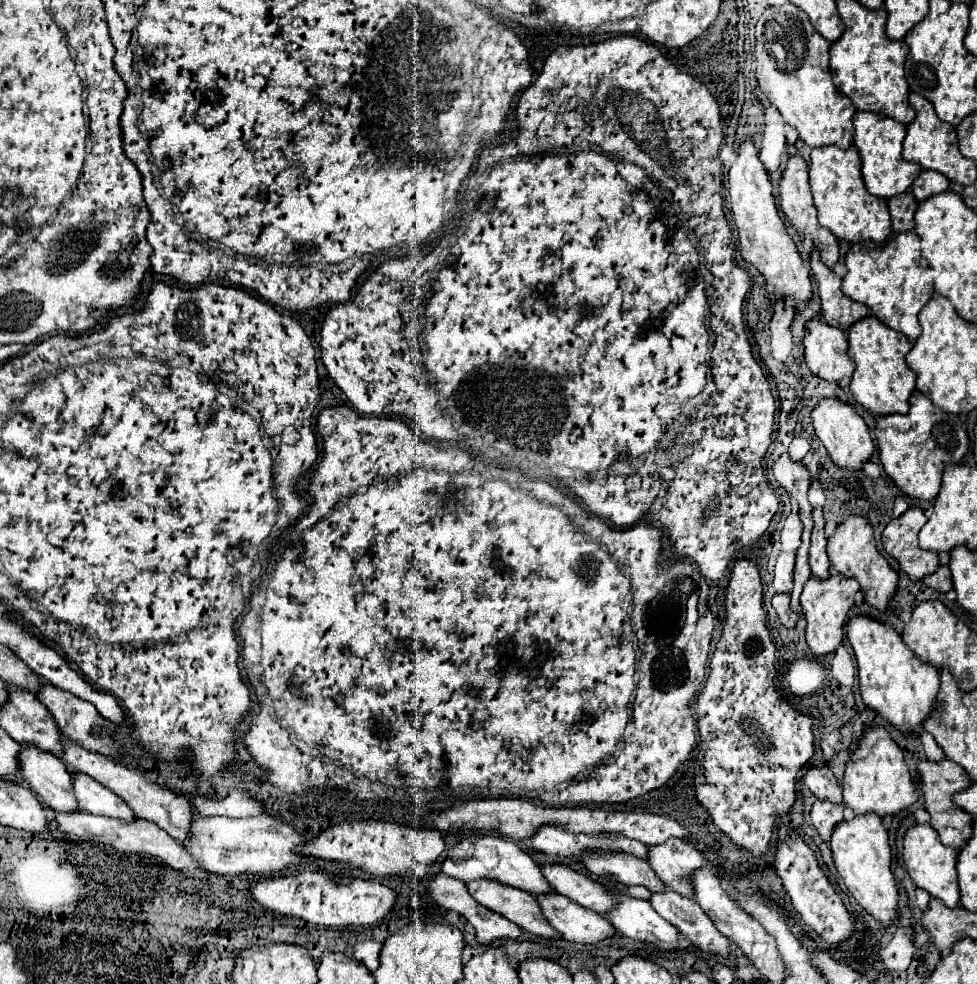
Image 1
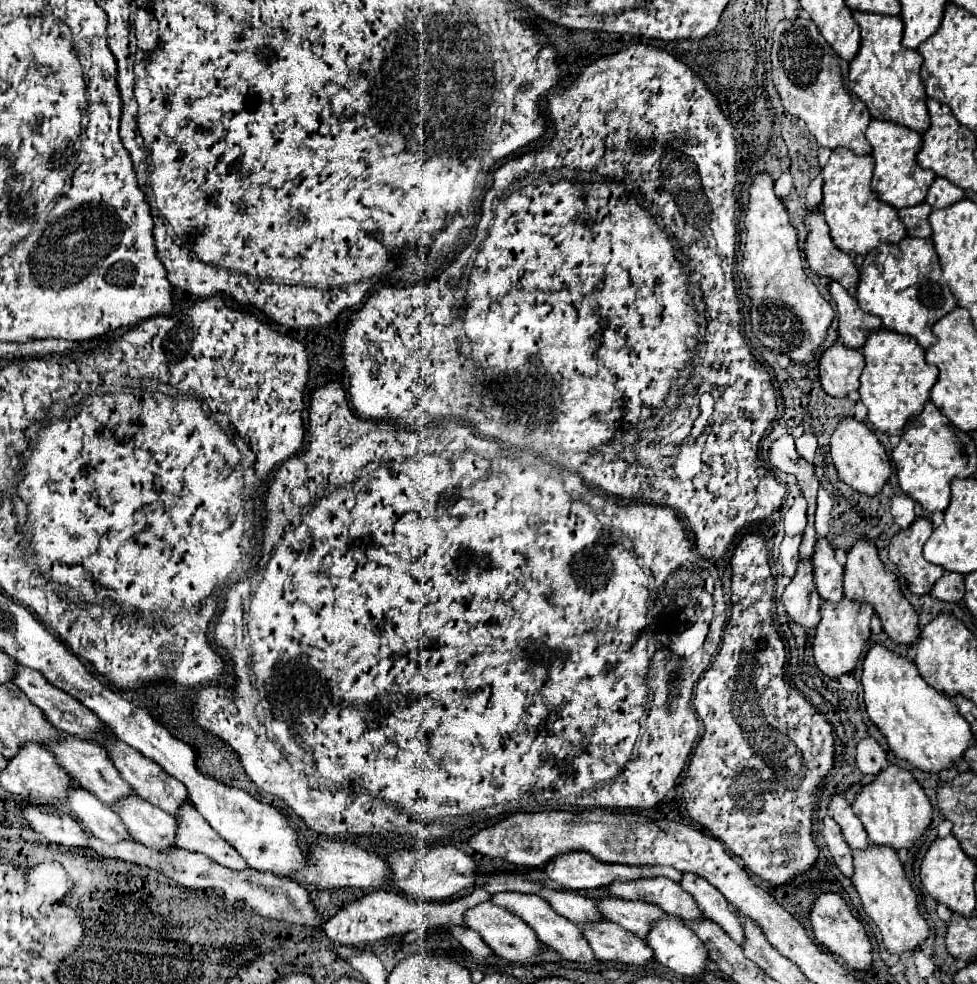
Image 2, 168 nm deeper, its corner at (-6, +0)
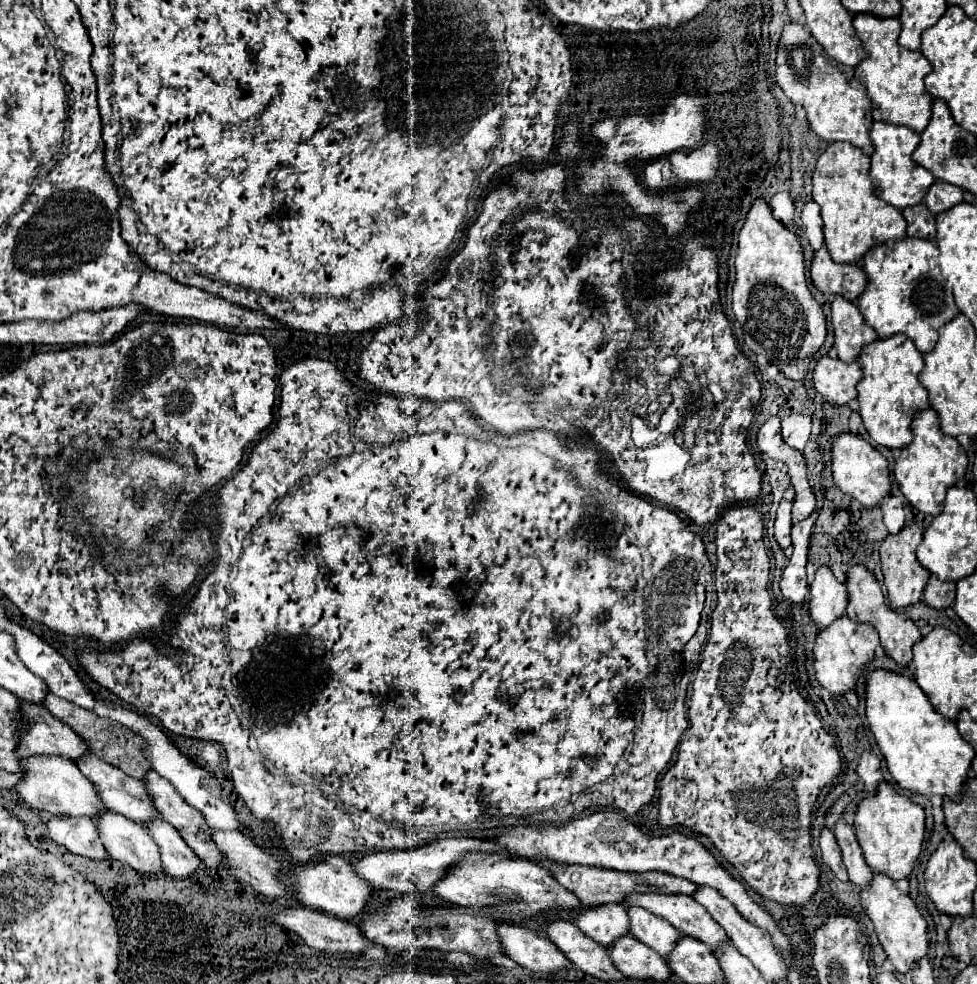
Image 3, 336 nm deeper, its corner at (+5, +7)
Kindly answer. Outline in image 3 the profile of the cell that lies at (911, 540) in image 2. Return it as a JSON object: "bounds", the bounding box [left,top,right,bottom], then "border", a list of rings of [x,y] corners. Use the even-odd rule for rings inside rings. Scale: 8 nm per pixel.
{"bounds":[881,523,929,609],"border":[[[907,523],[897,535],[887,535],[881,543],[881,569],[883,569],[883,577],[885,577],[885,587],[887,587],[887,599],[889,605],[893,609],[905,607],[905,605],[913,605],[917,601],[921,601],[923,595],[923,587],[929,579],[929,571],[925,571],[923,565],[919,565],[917,557],[915,557],[915,549],[921,543],[923,531],[917,523]]]}

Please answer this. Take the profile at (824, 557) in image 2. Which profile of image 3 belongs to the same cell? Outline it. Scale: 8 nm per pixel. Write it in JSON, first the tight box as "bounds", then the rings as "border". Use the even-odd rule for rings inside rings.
{"bounds":[809,567,845,627],"border":[[[819,567],[811,581],[811,599],[809,613],[817,627],[825,627],[837,617],[845,615],[845,587],[837,581],[829,567]]]}

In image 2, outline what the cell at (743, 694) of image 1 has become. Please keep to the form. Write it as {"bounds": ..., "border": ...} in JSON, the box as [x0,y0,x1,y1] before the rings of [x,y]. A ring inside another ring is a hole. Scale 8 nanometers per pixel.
{"bounds":[682,534,834,886],"border":[[[746,534],[736,544],[730,566],[730,620],[724,628],[716,660],[696,684],[694,708],[704,724],[704,734],[696,744],[682,782],[684,802],[688,816],[722,840],[728,852],[740,856],[752,874],[770,884],[786,886],[812,870],[818,860],[818,846],[812,838],[812,812],[816,806],[816,790],[834,766],[834,736],[826,718],[784,678],[786,648],[772,620],[776,588],[764,536]]]}

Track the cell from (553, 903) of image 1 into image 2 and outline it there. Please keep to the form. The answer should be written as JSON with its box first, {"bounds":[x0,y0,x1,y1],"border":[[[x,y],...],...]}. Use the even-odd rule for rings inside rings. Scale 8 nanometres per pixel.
{"bounds":[580,922,654,966],"border":[[[598,922],[580,926],[594,954],[602,962],[618,962],[630,966],[646,966],[654,962],[652,948],[632,932],[614,922]]]}

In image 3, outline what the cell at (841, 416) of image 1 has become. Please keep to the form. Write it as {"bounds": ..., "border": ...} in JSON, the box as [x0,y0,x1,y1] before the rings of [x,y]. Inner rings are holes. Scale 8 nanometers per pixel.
{"bounds":[831,433,891,507],"border":[[[839,433],[833,439],[831,471],[833,471],[835,485],[843,493],[855,497],[863,507],[879,505],[881,499],[885,495],[889,495],[889,491],[891,491],[887,459],[873,445],[869,445],[861,435],[855,435],[855,433]]]}

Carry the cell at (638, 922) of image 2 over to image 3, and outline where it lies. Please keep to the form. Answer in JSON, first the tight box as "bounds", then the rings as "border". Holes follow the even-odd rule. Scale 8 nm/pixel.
{"bounds":[627,907,681,957],"border":[[[627,907],[627,917],[631,935],[655,949],[661,957],[667,957],[675,941],[681,937],[681,933],[675,931],[669,921],[643,907]]]}

